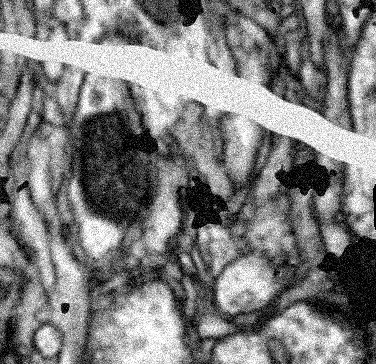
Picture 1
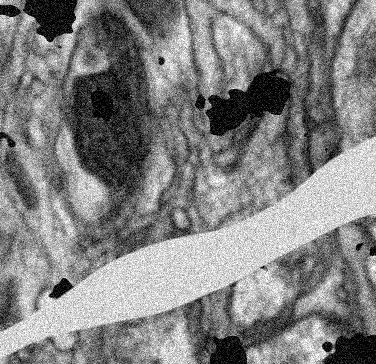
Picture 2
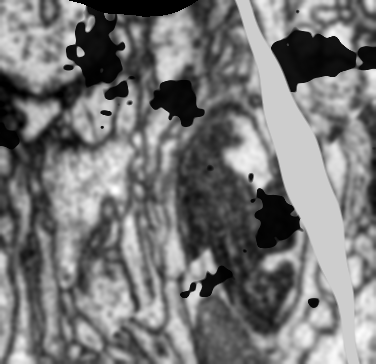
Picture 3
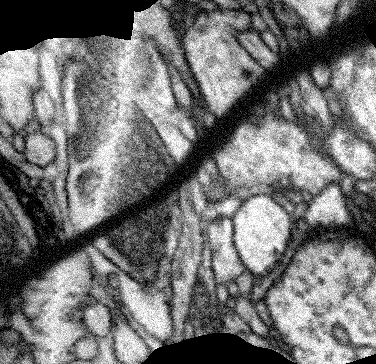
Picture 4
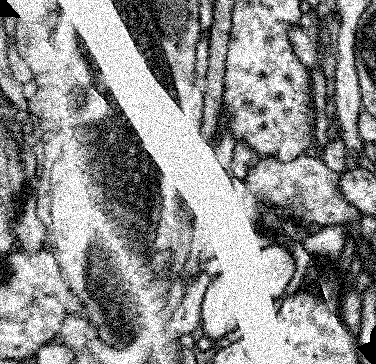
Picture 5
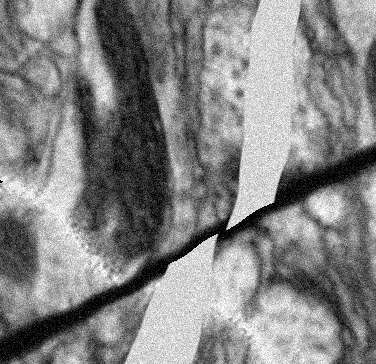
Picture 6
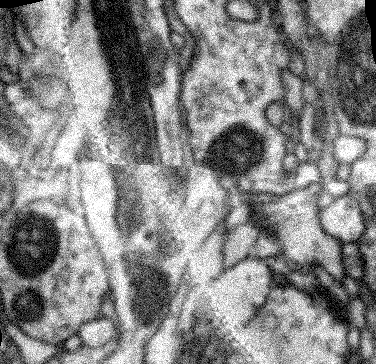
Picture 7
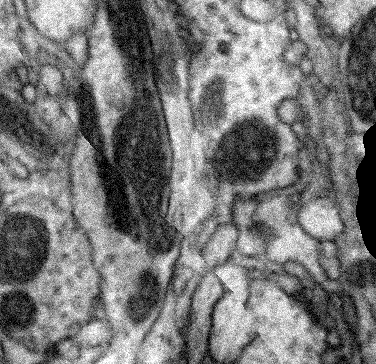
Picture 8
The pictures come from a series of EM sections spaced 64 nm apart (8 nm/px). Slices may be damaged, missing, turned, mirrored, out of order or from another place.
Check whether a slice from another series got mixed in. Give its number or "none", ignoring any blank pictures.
none

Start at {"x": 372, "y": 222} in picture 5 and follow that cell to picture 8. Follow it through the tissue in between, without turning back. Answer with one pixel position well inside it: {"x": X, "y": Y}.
{"x": 329, "y": 260}

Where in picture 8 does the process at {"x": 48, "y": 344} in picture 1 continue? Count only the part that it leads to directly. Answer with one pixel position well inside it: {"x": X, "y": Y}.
{"x": 98, "y": 333}

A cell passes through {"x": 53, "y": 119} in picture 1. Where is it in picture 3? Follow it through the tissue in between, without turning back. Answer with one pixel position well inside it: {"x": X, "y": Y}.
{"x": 366, "y": 247}

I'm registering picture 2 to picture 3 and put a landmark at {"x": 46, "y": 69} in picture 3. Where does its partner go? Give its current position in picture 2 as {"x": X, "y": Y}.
{"x": 302, "y": 345}

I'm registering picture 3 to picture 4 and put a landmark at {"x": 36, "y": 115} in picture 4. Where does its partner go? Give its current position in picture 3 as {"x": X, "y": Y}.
{"x": 328, "y": 304}

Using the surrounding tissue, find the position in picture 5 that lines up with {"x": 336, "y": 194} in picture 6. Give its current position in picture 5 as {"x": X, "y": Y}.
{"x": 365, "y": 180}

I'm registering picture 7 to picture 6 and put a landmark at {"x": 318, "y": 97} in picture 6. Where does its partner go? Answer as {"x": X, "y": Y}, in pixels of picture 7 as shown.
{"x": 277, "y": 76}

